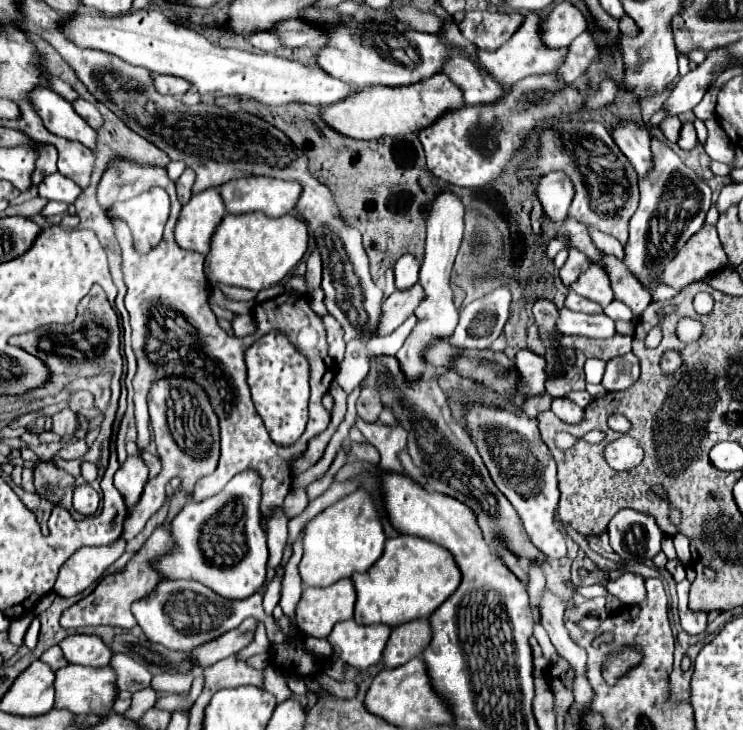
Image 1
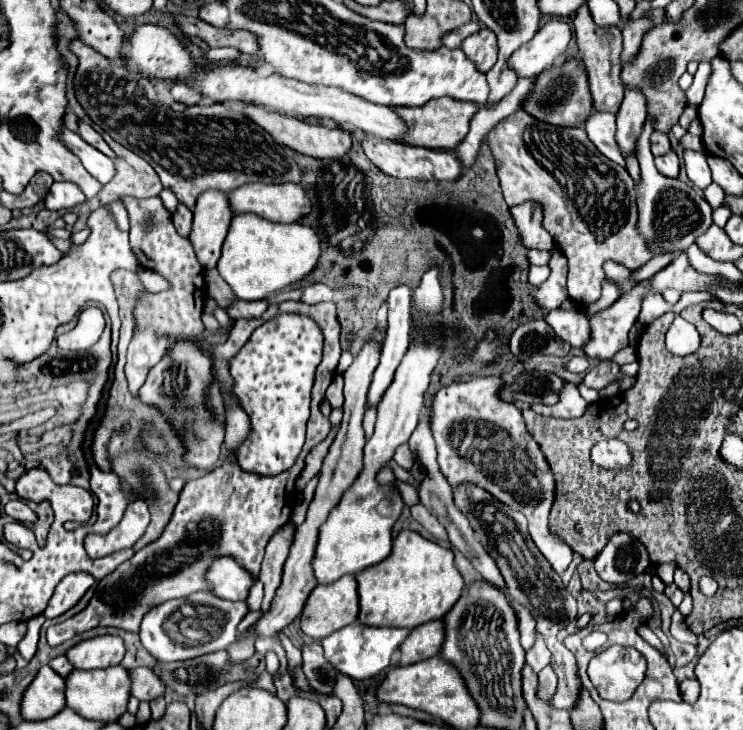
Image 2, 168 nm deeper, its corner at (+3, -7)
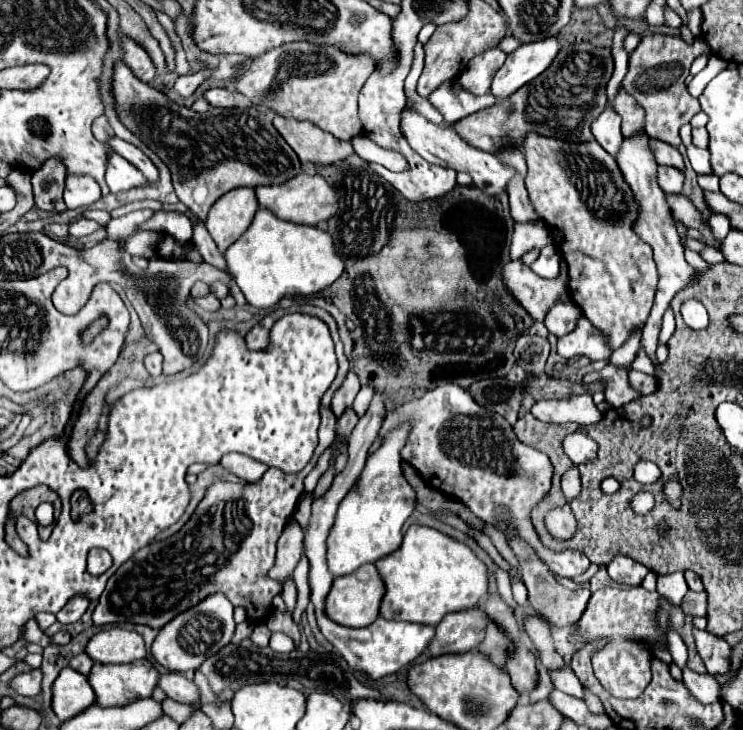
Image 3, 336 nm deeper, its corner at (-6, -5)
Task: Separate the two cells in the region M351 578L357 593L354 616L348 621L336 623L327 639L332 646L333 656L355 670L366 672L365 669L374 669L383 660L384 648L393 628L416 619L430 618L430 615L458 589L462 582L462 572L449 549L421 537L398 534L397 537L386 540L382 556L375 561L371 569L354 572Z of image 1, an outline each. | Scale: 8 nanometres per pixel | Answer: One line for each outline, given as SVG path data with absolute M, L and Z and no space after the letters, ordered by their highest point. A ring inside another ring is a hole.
M413 535L388 538L382 556L371 569L351 575L357 593L354 621L358 624L384 624L398 627L430 615L458 589L462 572L449 549Z
M354 618L336 623L328 635L333 656L355 670L377 667L393 628L384 624L358 624Z

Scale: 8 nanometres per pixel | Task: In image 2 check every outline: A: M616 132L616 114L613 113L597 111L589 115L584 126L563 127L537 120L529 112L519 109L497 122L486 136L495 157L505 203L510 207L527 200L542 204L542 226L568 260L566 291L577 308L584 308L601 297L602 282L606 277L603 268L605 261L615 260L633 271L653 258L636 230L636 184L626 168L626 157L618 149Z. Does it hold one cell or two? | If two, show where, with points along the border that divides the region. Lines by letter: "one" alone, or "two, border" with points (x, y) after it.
A: two, border (584, 126), (588, 139), (597, 149), (625, 167)

